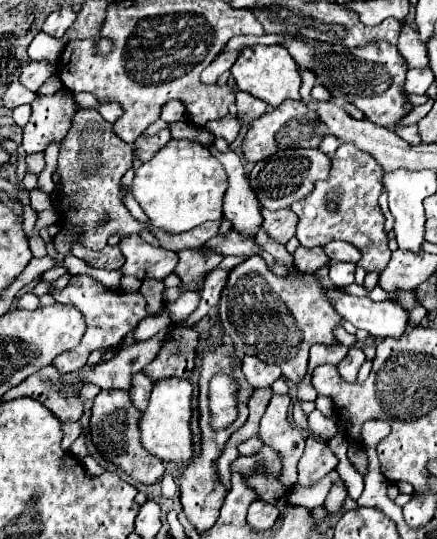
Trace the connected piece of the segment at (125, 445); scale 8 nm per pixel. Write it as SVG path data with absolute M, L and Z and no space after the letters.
M100 391L94 399L90 425L92 425L92 439L98 451L116 467L120 467L124 473L128 473L132 479L147 486L162 478L165 464L158 457L150 457L146 449L142 449L138 417L140 417L140 411L132 405L128 391Z

